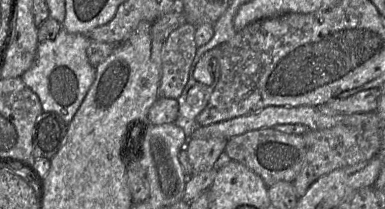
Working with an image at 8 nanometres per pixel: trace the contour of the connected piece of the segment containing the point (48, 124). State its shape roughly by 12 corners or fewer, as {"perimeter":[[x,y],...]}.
{"perimeter":[[43,112],[33,130],[32,157],[51,159],[67,124]]}

